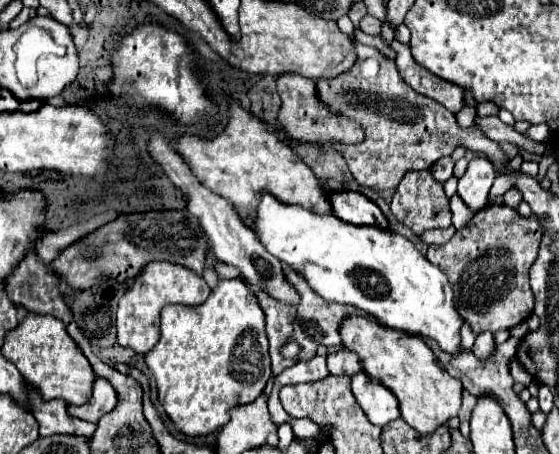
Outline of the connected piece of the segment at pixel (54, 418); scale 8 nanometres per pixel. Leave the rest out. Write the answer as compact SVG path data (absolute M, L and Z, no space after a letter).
M25 384L27 396L31 398L31 406L35 406L35 418L39 422L41 434L83 434L87 438L93 436L95 424L83 422L77 418L71 418L67 414L67 404L61 398L55 400L43 400L39 398L39 390L31 390L31 386Z

